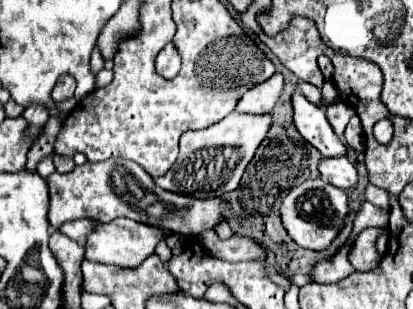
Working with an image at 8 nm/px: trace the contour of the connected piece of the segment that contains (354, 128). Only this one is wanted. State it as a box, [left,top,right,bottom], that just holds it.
[344,118,366,152]

